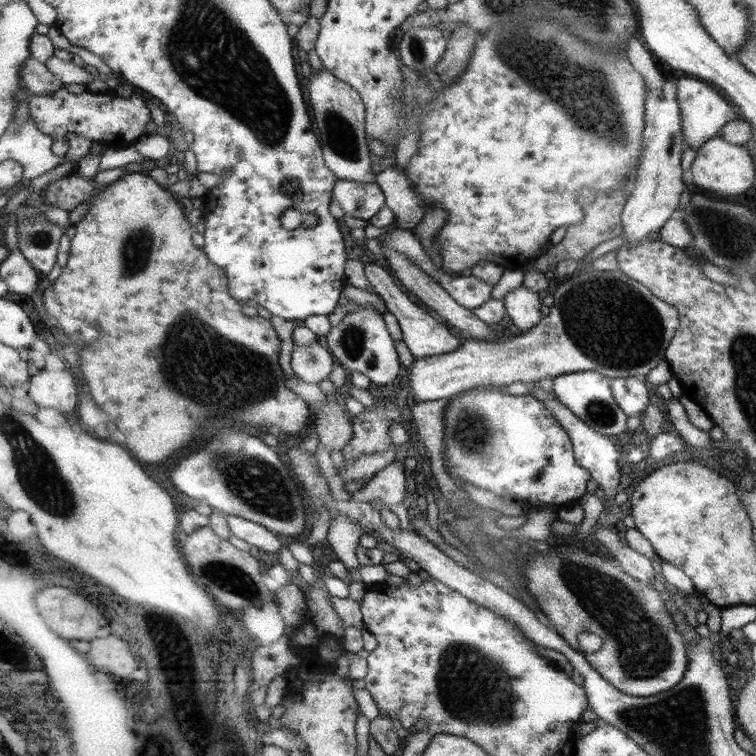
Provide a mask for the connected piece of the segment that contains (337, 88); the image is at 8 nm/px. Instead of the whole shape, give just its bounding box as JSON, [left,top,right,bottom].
[307,66,376,183]

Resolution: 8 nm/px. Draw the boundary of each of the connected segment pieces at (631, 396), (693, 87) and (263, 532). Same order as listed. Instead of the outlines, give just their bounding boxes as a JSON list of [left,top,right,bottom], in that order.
[[611,378,649,417],[675,78,739,151],[224,515,282,554]]

